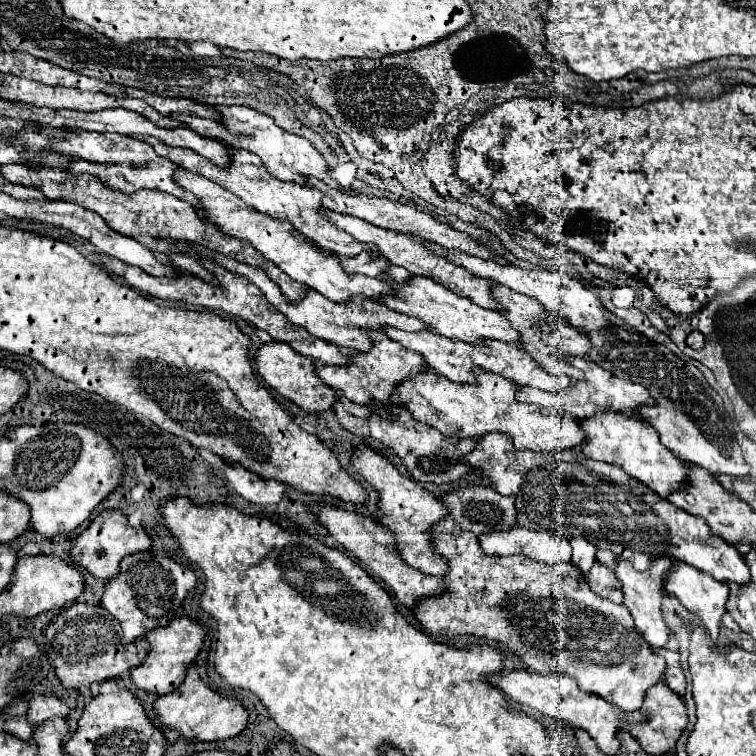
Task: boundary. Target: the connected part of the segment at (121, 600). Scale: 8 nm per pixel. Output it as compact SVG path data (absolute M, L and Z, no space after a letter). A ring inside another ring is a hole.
M152 552L130 554L120 562L120 574L106 584L106 590L104 590L104 596L102 596L102 606L120 622L122 632L124 632L122 644L130 644L136 638L140 638L144 632L148 632L152 628L158 628L158 626L164 626L172 618L180 616L182 614L182 600L194 588L194 584L196 584L196 574L186 564L174 562L170 558L162 558L162 562L160 562L156 558L156 554L152 554Z

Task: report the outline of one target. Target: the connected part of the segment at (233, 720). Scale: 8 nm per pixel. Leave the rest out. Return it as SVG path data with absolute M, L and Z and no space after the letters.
M194 666L186 670L186 678L178 690L156 698L154 712L164 726L178 730L188 740L200 740L200 742L216 742L216 740L238 736L244 730L246 720L248 720L248 714L242 708L242 704L238 700L222 698L218 692L208 688L200 680Z

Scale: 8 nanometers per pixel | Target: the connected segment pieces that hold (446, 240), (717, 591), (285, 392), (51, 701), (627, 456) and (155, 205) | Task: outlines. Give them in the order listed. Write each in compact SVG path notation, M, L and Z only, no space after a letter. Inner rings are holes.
M320 186L320 192L324 194L322 198L322 204L326 210L336 210L336 212L344 212L344 214L350 214L350 216L356 216L360 220L366 220L374 226L380 226L380 228L388 228L388 230L396 230L396 232L402 232L402 234L408 234L408 236L416 236L420 240L430 240L430 242L436 242L440 244L442 248L446 248L448 252L454 252L454 250L460 250L464 254L472 254L472 256L484 256L484 258L490 258L494 256L488 248L480 246L476 240L468 238L466 234L462 232L456 232L452 230L450 226L446 224L440 224L438 220L434 220L432 216L412 208L412 206L404 206L400 202L392 202L388 198L376 198L376 196L366 196L366 194L358 194L358 192L344 192L344 190L338 190L338 188L330 188L330 186Z
M672 560L672 568L670 568L670 572L666 574L666 580L664 580L664 588L666 588L666 592L674 594L682 602L684 608L694 612L704 622L704 626L710 632L712 640L718 638L720 618L726 610L724 604L726 604L726 598L728 598L728 584L726 582L718 582L712 576L700 572L698 568L690 566L690 564L684 564L680 560Z
M278 340L262 344L256 352L256 368L258 368L258 374L266 380L266 384L270 384L286 400L292 400L294 404L298 404L302 410L308 410L308 412L326 410L334 404L334 400L338 400L338 394L334 390L330 390L316 376L314 360L308 360L306 356L300 356L298 352L294 352L290 348L290 344L284 344Z
M34 696L28 700L26 718L28 718L28 724L32 726L38 726L48 718L66 716L66 714L68 714L68 706L54 696Z
M600 410L594 416L580 420L580 428L584 432L584 442L580 444L580 452L586 458L612 462L624 468L624 472L648 488L652 488L662 498L672 492L672 488L680 488L688 480L688 472L682 464L682 460L676 460L676 456L664 448L658 440L658 432L638 416L626 416L622 412L612 410Z
M6 164L6 166L2 166L2 176L6 180L18 182L18 184L32 184L32 186L40 188L44 192L44 196L50 198L50 200L58 200L58 198L60 200L72 200L74 204L80 204L88 210L94 210L96 214L100 214L108 222L108 226L112 230L136 238L140 244L148 246L148 250L152 250L152 252L162 252L164 256L168 256L168 260L176 268L186 270L190 274L196 274L204 280L214 282L214 276L198 264L200 256L196 252L192 252L188 248L172 248L172 244L168 244L168 240L164 240L164 242L156 242L156 240L158 238L170 238L170 240L176 240L176 242L196 242L196 244L212 248L212 250L216 250L224 256L230 256L238 262L246 262L250 266L262 268L282 288L284 296L288 296L288 300L292 300L292 302L300 300L304 296L304 292L308 290L308 286L300 286L288 274L280 272L280 268L276 268L272 262L268 262L264 256L260 256L260 252L256 252L252 248L252 244L244 244L240 240L228 240L228 236L220 236L220 232L216 232L216 228L212 228L210 224L204 224L204 220L200 220L196 216L194 208L188 202L178 200L172 194L158 192L158 190L136 190L132 194L126 194L126 192L118 192L118 190L110 188L108 184L104 184L102 180L98 180L92 174L72 176L68 170L32 168L32 166L26 166L26 164Z

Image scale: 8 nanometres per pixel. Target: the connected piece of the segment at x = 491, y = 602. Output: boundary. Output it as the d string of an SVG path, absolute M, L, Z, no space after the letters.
M440 532L440 534L434 534L432 538L432 548L434 552L446 560L448 564L448 572L442 576L444 578L444 592L434 594L434 596L428 596L428 598L420 598L418 604L414 604L412 608L412 614L414 618L418 620L418 624L430 632L434 638L444 638L444 636L452 636L452 634L458 634L458 636L478 636L478 638L484 638L484 640L494 640L498 642L500 646L504 648L510 648L518 654L518 658L534 672L538 674L548 674L548 672L560 672L560 674L568 674L572 676L576 682L578 682L578 688L584 690L584 692L594 692L594 694L600 694L604 696L606 700L614 702L616 706L620 706L622 710L640 710L640 704L642 704L642 698L644 698L644 692L662 680L662 674L664 674L664 660L658 658L652 650L650 650L650 644L644 640L644 636L640 636L640 632L636 630L636 626L632 624L632 616L628 612L628 608L624 604L614 604L614 602L608 602L608 600L602 600L598 598L590 588L588 588L588 582L584 578L584 572L580 568L576 568L574 564L568 564L568 566L562 566L562 564L556 564L556 566L548 566L548 564L540 564L540 562L534 562L532 558L526 558L526 556L486 556L480 548L480 542L478 542L478 536L474 532L462 532L460 536L454 536L454 534L448 534L448 532Z

